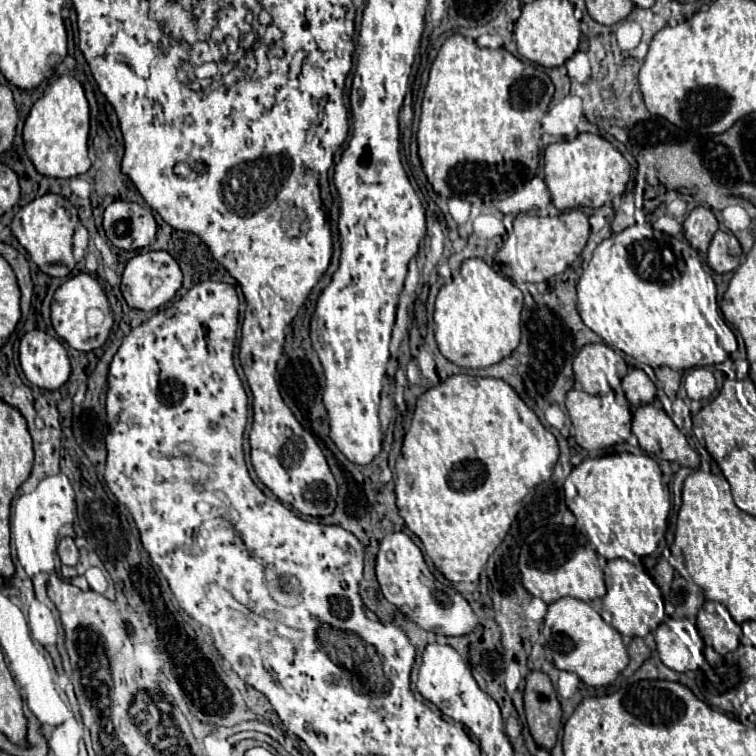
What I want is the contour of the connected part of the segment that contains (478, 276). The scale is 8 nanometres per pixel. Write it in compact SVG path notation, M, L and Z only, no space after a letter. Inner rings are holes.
M467 259L435 301L435 341L445 359L465 369L483 369L507 359L519 345L523 293L483 259Z

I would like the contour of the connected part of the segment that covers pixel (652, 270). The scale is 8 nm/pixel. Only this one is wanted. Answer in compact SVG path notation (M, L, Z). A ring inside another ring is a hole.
M633 225L633 227L627 227L625 231L605 239L603 243L597 245L595 253L593 253L593 259L589 263L589 267L583 271L579 283L577 283L577 311L583 319L583 323L593 331L597 333L611 349L619 349L623 351L625 355L641 361L641 363L647 363L651 365L653 369L655 367L661 367L661 365L667 365L671 369L691 369L691 367L705 367L705 365L717 365L717 363L723 363L733 352L738 348L737 340L731 329L727 326L724 316L719 309L717 302L717 289L716 285L709 273L703 268L702 262L699 260L699 253L687 243L687 241L681 241L677 237L671 237L667 233L661 233L661 231L655 231L651 225Z

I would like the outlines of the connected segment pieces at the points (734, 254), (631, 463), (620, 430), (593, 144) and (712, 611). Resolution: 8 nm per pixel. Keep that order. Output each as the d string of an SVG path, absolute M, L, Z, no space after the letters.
M717 231L709 251L707 251L707 265L715 273L729 273L739 265L741 259L741 245L729 231Z
M617 453L605 455L599 459L587 457L583 463L573 467L565 481L565 502L571 513L577 517L575 528L587 535L587 540L595 547L599 555L605 559L625 557L635 563L635 555L645 557L651 555L667 529L667 517L671 511L669 493L663 489L661 469L649 455L633 455L633 453Z
M621 388L615 389L606 395L589 395L585 391L571 389L565 399L569 419L573 423L571 433L579 447L593 451L593 449L605 449L619 443L625 443L631 437L631 409L628 400Z
M579 133L573 141L557 141L544 150L544 180L551 191L551 201L559 211L575 207L599 209L613 197L623 195L629 177L629 161L601 135Z
M705 601L697 615L697 629L703 641L717 653L729 653L739 647L742 636L741 625L731 619L727 606L717 601Z

